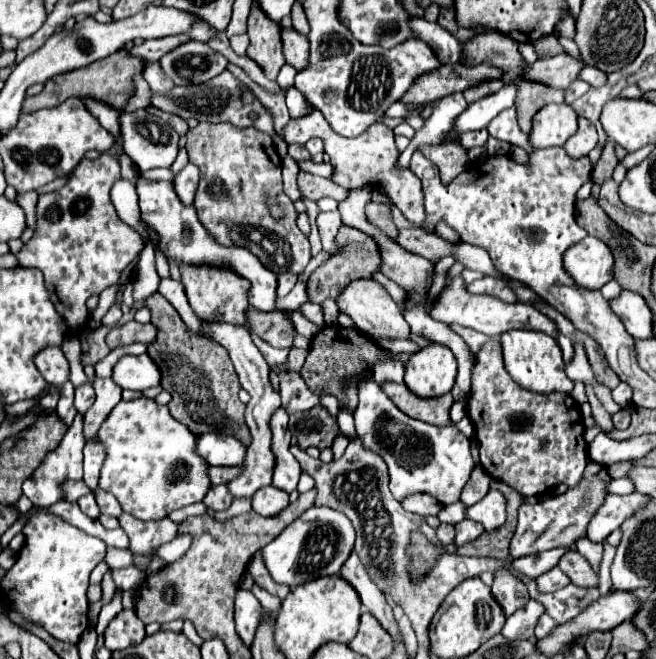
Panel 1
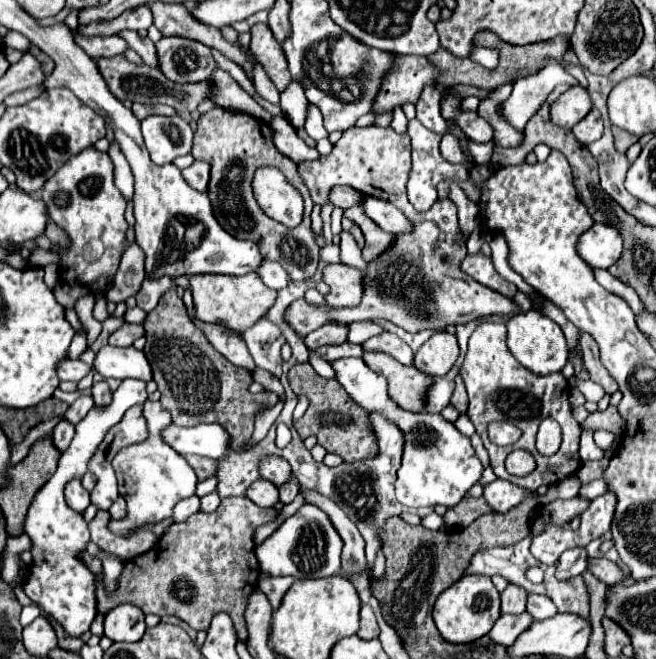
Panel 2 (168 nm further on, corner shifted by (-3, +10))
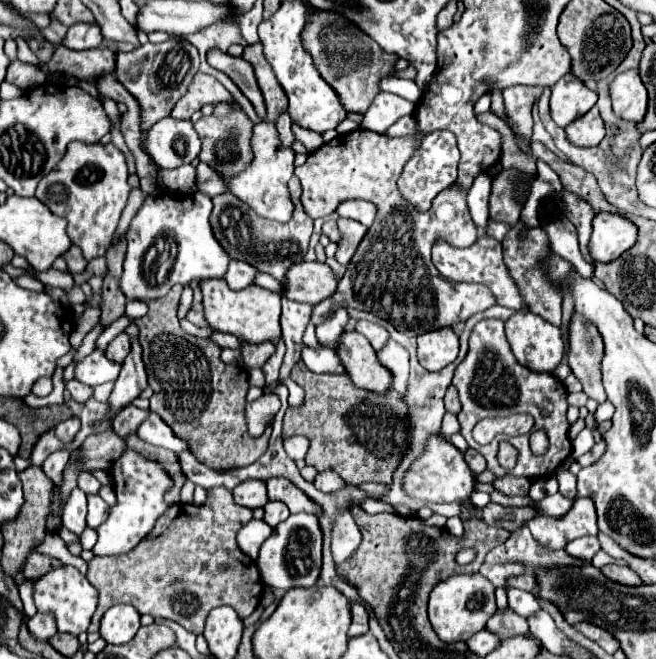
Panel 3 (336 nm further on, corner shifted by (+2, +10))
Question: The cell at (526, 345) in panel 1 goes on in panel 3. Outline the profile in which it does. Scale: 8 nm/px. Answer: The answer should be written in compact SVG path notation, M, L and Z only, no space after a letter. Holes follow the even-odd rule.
M516 312L506 320L506 338L510 342L510 348L516 356L516 360L536 372L552 372L560 360L564 358L564 342L560 328L552 326L544 318L532 314L532 312Z

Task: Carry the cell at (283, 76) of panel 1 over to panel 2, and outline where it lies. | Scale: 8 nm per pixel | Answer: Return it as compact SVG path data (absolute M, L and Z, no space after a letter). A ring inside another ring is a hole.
M291 82L291 88L287 88L281 94L281 108L283 116L293 124L293 128L303 128L305 118L307 118L307 98L299 82Z

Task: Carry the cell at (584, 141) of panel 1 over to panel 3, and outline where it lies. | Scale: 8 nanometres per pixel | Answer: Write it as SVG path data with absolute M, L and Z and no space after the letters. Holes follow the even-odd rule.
M594 106L584 116L566 126L566 136L574 146L596 146L604 138L604 122Z

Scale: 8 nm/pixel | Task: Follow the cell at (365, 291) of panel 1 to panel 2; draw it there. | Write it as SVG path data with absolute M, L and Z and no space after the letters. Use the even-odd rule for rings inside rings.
M327 264L323 282L329 286L325 302L333 308L357 306L363 296L363 272L345 264Z

